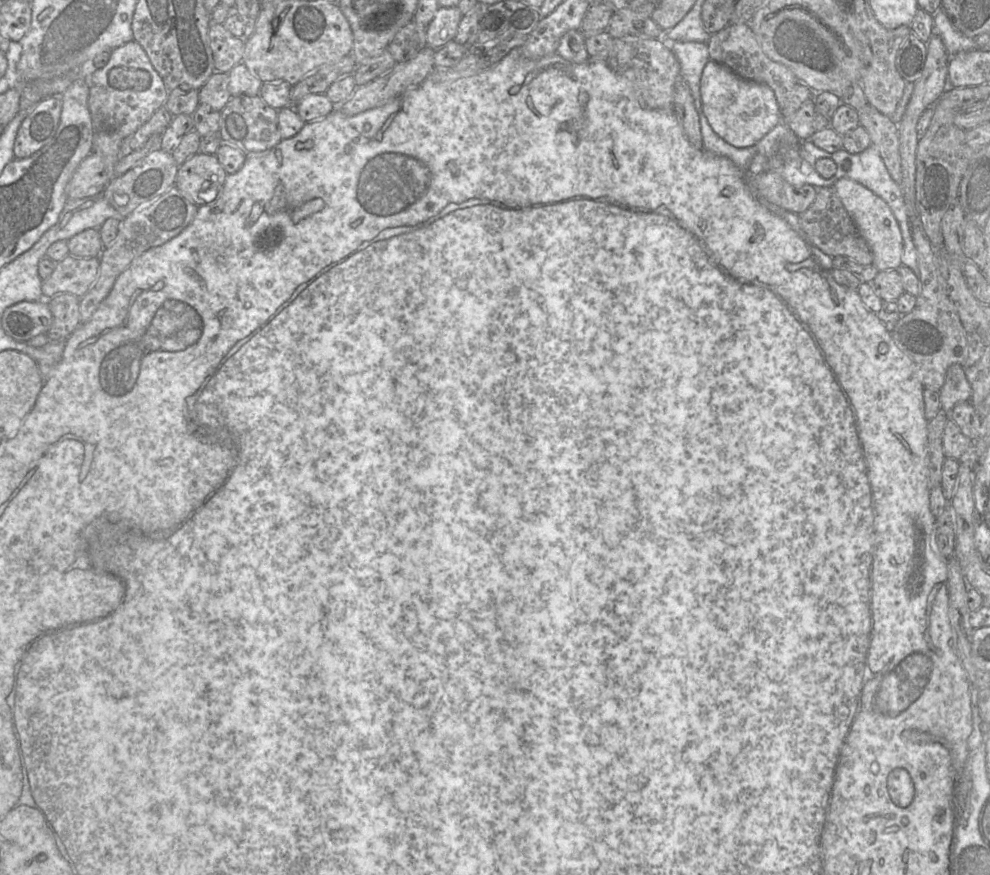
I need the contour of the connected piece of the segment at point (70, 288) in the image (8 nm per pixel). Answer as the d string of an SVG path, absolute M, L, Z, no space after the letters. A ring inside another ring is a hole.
M68 254L56 264L52 274L42 281L43 299L64 293L83 297L96 281L99 269L97 257L81 258Z

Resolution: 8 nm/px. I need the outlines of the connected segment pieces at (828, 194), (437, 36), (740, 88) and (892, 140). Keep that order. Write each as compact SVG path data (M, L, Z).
M833 186L821 187L809 208L798 214L799 223L809 240L831 257L845 256L862 266L872 265L873 254L844 208Z
M439 7L426 27L427 46L434 50L454 40L463 14L458 7Z
M713 60L703 69L700 90L703 113L713 131L736 148L756 145L782 121L776 96L769 86L743 79Z
M867 103L864 107L857 110L860 125L868 132L871 142L879 151L879 154L892 179L900 185L902 181L901 156L899 152L899 133L898 124L894 123L890 117L880 113L876 108Z

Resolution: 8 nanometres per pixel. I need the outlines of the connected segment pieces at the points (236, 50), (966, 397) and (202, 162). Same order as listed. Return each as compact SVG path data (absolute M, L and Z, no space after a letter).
M211 23L209 42L213 53L214 73L228 73L242 62L246 39L235 37L223 24Z
M953 364L947 369L939 394L940 407L946 413L950 413L957 404L970 401L972 390L962 365Z
M199 152L179 166L175 185L199 207L219 199L227 175L216 154Z

